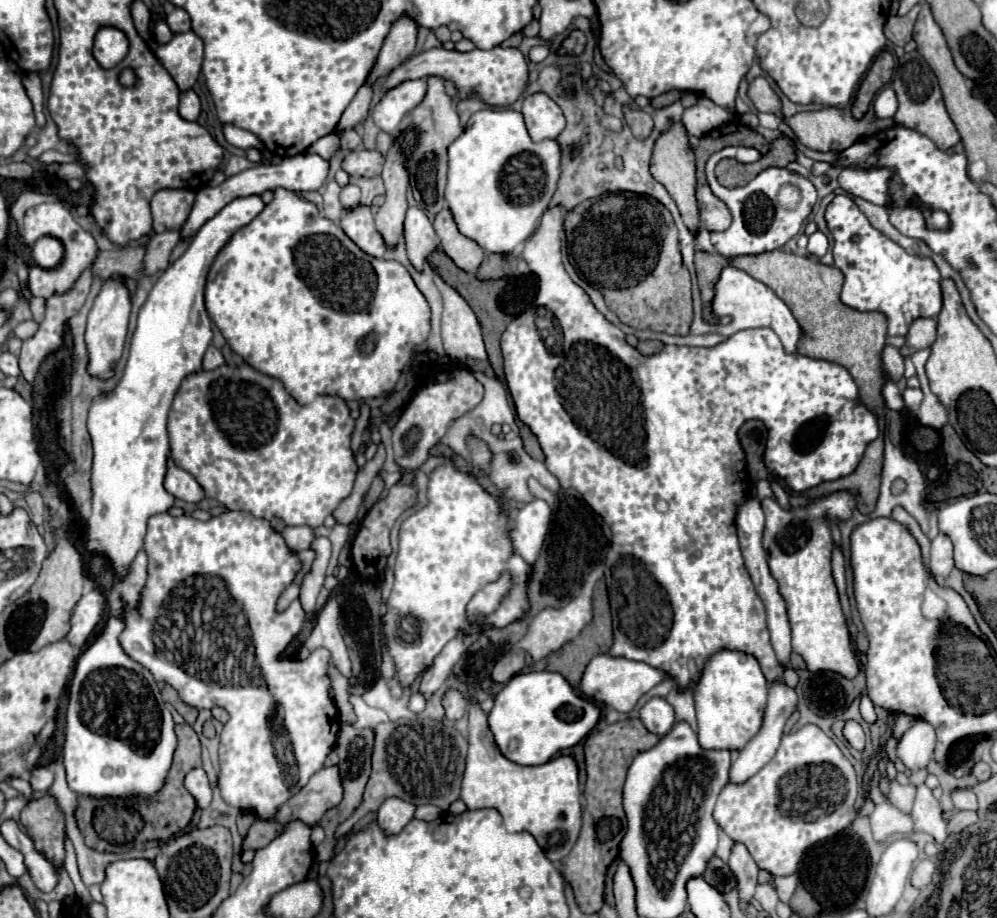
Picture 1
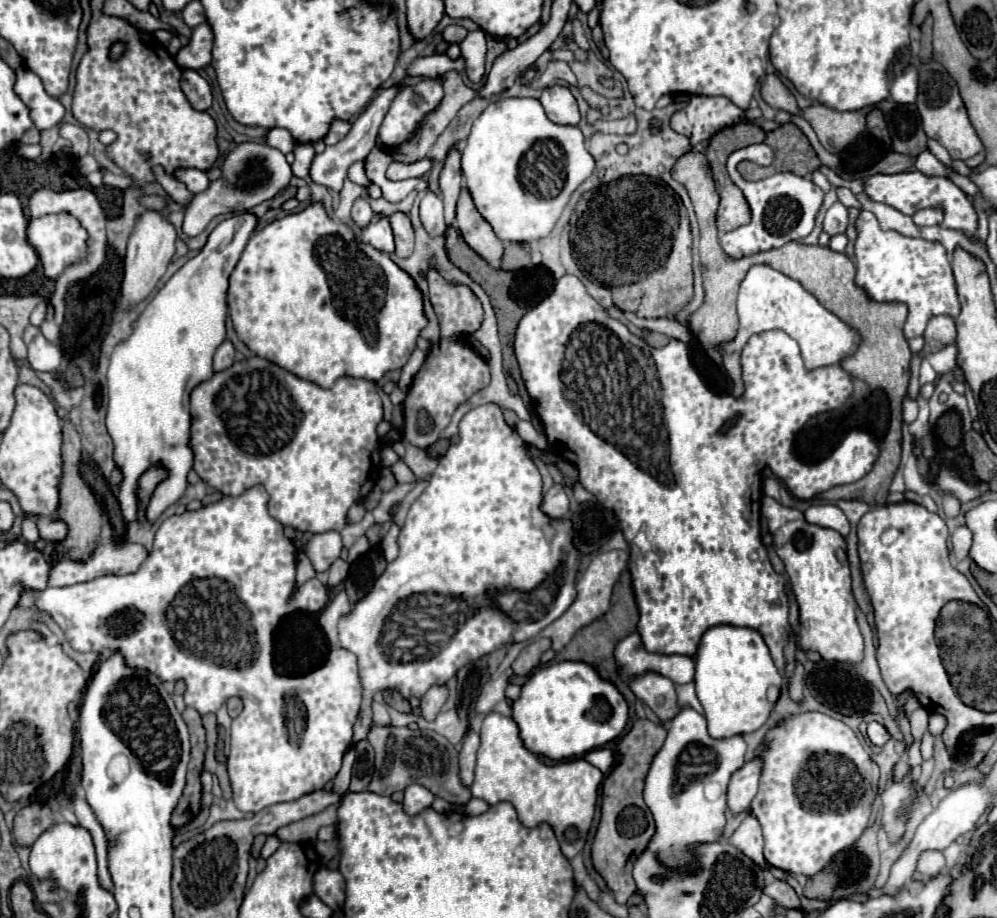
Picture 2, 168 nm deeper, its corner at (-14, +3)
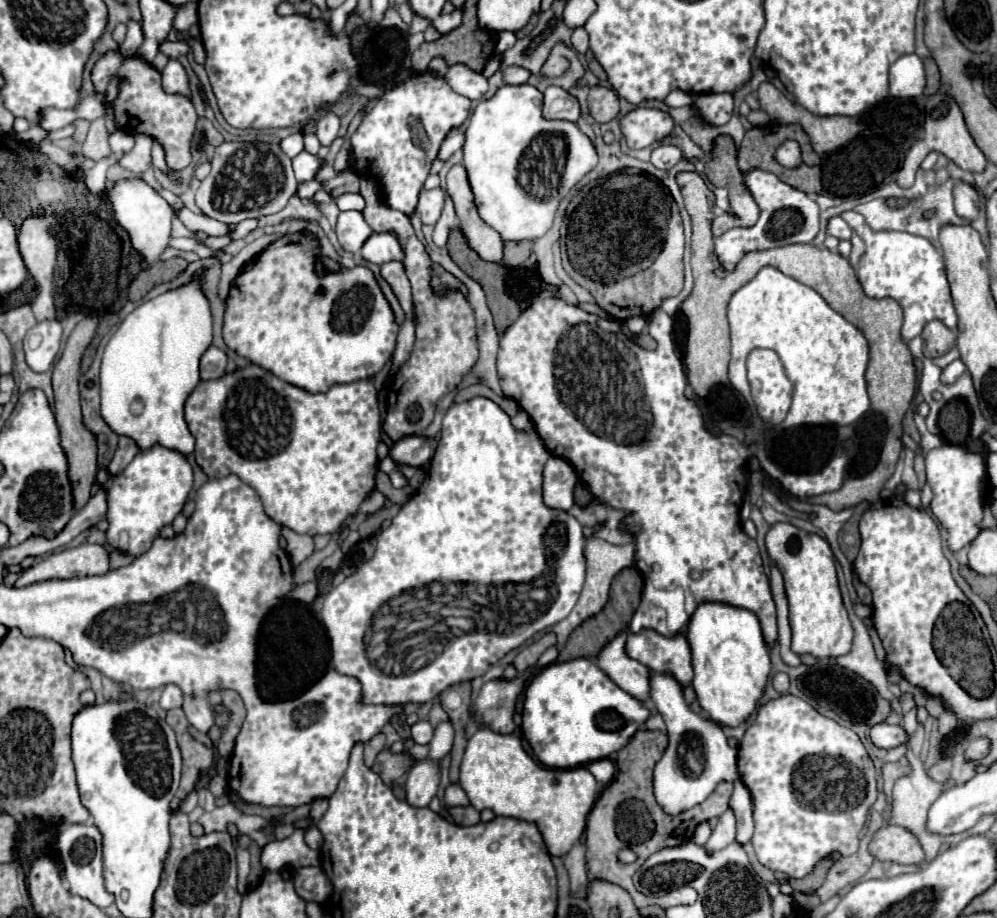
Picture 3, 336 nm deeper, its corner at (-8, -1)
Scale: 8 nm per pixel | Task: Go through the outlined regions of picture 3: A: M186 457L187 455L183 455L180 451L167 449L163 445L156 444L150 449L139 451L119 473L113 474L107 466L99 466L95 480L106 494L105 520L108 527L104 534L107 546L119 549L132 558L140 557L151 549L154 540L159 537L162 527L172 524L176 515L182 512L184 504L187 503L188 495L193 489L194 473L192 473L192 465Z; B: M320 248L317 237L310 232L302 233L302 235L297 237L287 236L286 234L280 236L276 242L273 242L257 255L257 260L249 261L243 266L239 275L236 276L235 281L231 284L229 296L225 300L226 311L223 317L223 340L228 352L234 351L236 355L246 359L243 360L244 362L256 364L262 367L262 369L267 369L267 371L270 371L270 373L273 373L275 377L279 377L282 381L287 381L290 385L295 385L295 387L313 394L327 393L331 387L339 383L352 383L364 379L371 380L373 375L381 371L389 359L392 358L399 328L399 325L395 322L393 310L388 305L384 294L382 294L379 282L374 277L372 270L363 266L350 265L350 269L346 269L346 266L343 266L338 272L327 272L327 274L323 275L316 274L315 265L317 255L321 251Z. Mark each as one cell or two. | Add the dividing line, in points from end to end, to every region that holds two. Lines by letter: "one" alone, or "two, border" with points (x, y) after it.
A: one
B: one

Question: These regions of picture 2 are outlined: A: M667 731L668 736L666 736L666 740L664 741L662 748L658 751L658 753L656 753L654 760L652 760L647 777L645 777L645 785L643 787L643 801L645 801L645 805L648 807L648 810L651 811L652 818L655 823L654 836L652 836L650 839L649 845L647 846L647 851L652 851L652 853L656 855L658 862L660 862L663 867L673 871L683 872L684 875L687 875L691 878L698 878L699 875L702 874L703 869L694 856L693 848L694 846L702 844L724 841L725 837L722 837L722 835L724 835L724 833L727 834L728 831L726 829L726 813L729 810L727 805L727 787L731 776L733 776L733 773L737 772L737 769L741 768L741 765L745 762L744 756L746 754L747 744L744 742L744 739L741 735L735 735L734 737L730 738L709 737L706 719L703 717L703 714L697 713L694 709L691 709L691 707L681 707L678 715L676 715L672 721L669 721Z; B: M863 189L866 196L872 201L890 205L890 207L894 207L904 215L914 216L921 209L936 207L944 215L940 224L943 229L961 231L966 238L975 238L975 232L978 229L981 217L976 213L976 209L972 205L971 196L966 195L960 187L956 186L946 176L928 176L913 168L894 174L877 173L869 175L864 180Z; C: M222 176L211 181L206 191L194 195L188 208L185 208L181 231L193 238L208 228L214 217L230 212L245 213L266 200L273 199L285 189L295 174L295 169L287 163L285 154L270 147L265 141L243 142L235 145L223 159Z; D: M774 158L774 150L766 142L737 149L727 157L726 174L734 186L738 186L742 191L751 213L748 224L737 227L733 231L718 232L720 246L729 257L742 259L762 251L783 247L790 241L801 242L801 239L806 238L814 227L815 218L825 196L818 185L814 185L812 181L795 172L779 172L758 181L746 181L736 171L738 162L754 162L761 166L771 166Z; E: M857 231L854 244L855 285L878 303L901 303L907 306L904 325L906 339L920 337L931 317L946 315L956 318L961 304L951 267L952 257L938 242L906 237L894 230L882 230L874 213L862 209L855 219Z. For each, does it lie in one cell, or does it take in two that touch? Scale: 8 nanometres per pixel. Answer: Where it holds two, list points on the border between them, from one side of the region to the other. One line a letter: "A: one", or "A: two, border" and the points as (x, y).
A: one
B: one
C: one
D: one
E: one

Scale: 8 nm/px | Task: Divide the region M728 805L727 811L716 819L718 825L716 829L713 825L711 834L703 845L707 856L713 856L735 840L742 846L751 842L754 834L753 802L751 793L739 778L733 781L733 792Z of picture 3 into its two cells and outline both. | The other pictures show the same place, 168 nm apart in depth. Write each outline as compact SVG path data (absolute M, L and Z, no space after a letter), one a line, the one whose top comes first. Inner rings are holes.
M739 778L733 781L733 792L728 805L736 820L735 840L742 846L746 846L751 842L754 834L753 802L751 793Z
M728 808L723 815L716 819L715 823L718 823L716 829L713 825L711 834L709 834L708 840L703 845L707 856L713 856L715 852L725 849L736 839L736 820L732 810Z

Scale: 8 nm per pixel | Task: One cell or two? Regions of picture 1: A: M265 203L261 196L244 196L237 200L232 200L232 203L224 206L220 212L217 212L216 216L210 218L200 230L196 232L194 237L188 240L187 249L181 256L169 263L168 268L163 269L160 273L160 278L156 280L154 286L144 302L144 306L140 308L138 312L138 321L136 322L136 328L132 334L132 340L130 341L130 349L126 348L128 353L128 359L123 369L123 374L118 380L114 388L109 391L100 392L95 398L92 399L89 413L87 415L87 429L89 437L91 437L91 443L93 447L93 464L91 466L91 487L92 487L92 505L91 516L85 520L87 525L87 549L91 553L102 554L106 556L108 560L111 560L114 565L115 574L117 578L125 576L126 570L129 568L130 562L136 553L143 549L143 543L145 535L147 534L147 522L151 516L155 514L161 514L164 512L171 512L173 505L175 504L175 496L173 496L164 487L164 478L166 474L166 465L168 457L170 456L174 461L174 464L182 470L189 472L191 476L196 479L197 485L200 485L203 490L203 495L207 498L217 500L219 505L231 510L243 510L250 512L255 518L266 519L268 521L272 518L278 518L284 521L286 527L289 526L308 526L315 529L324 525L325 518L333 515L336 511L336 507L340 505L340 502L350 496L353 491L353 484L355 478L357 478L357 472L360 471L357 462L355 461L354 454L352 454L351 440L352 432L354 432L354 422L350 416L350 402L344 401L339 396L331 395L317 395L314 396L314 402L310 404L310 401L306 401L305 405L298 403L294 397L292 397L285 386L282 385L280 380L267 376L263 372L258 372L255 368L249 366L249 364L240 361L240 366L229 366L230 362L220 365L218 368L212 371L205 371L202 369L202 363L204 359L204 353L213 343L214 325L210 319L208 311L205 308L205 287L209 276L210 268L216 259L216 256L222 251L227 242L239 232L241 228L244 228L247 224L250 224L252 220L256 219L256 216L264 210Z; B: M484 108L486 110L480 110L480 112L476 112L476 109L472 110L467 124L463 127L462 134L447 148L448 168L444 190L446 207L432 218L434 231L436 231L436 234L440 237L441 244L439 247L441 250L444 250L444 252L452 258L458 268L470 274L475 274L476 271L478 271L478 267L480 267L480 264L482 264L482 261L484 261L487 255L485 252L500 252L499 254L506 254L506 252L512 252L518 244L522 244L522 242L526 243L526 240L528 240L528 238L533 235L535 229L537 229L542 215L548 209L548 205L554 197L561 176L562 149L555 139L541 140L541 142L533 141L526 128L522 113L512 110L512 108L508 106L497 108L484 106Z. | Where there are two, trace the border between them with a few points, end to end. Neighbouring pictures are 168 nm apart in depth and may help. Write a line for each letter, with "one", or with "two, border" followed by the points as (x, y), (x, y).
A: two, border (202, 370), (199, 369), (188, 374), (179, 383), (172, 397), (166, 422), (169, 455)
B: two, border (446, 206), (454, 216), (455, 224), (459, 230), (473, 239), (485, 251)

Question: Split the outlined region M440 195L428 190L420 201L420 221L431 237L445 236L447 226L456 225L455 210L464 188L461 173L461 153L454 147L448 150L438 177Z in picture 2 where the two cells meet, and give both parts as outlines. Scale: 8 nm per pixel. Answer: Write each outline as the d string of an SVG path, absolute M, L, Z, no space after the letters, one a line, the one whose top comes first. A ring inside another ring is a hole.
M454 147L448 150L444 165L438 177L440 185L440 198L443 201L445 223L447 226L456 225L455 210L457 201L464 188L463 175L461 173L461 153Z
M428 190L422 197L419 207L420 221L428 235L434 238L445 236L447 224L442 198Z

